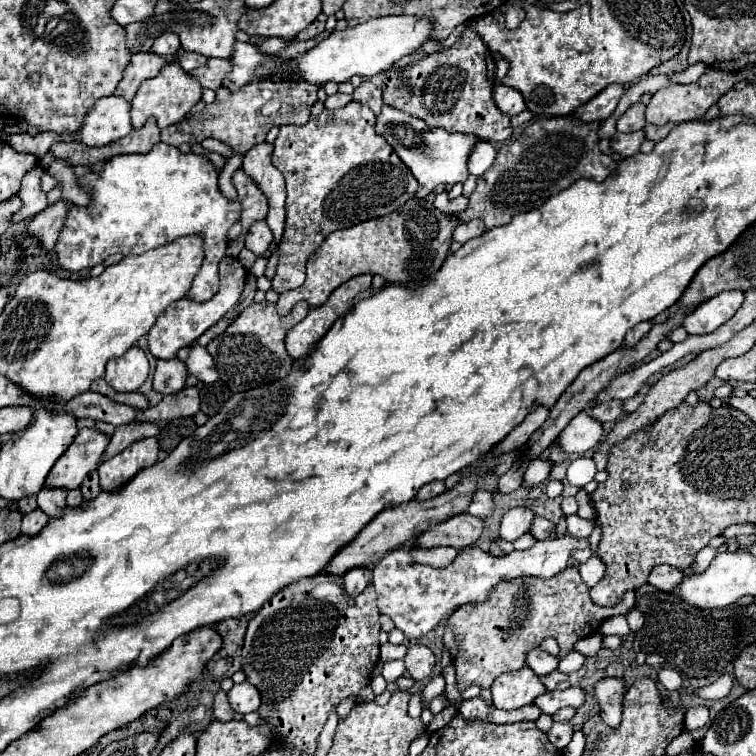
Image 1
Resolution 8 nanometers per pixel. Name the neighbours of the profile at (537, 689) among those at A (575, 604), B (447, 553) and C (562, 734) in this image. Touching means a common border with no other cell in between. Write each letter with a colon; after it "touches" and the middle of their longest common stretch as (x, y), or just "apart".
A: touches (506, 672)
B: apart
C: apart

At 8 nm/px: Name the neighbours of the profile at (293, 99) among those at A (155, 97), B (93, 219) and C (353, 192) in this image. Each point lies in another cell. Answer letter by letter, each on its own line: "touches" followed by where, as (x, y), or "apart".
A: touches (172, 124)
B: touches (169, 144)
C: touches (296, 124)

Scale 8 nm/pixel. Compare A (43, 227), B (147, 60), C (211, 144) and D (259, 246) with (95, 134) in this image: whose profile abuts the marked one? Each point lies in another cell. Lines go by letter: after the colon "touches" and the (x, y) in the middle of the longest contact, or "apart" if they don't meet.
A: apart
B: touches (121, 97)
C: apart
D: apart

